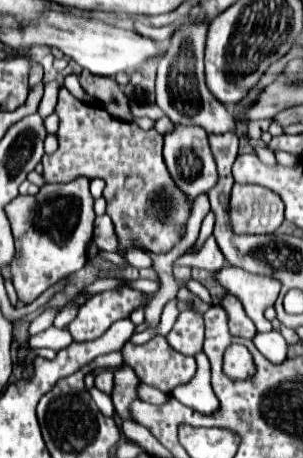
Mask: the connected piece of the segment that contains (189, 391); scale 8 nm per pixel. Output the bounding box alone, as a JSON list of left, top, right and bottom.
[170,352,218,414]

